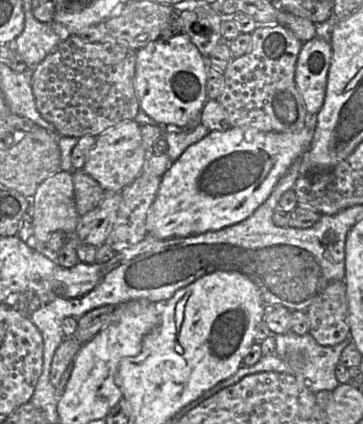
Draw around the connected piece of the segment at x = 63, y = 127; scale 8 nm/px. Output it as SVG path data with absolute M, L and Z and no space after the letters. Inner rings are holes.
M72 35L63 40L32 70L32 91L37 110L55 127L59 136L65 137L96 137L110 127L134 120L140 111L134 87L135 65L136 51L123 43L112 39L87 43Z

